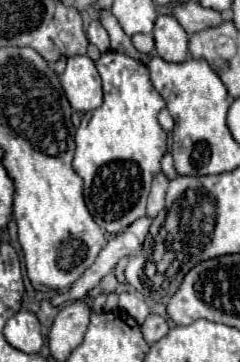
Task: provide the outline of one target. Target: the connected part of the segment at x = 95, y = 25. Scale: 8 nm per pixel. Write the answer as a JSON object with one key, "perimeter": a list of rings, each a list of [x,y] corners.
{"perimeter":[[[91,22],[87,28],[87,40],[99,48],[99,52],[109,50],[109,36],[99,22]]]}

